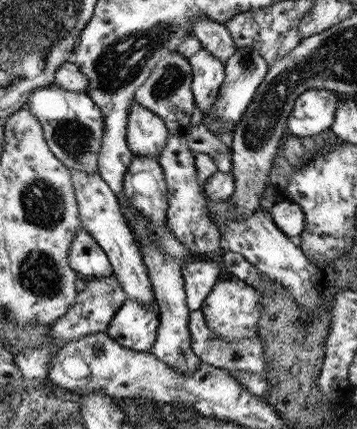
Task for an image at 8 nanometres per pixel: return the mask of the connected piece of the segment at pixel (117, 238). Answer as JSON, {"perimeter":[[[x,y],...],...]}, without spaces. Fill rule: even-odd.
{"perimeter":[[[71,170],[71,174],[82,228],[91,234],[91,237],[97,241],[97,245],[105,251],[114,276],[117,277],[120,288],[125,291],[127,299],[139,301],[145,305],[156,305],[153,287],[148,278],[148,270],[145,267],[140,247],[136,243],[118,196],[98,172],[87,174],[80,170]]]}

